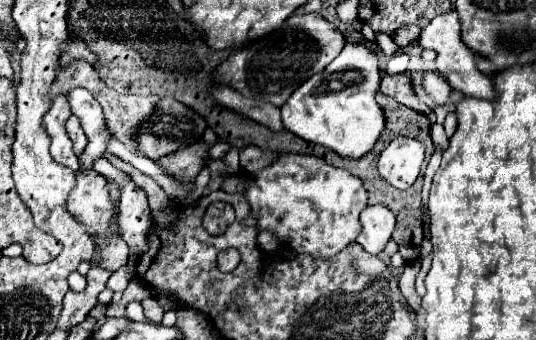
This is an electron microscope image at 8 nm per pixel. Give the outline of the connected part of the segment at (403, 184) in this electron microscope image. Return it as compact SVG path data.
M398 136L380 154L378 172L394 188L406 190L416 182L423 162L424 144L414 138Z

